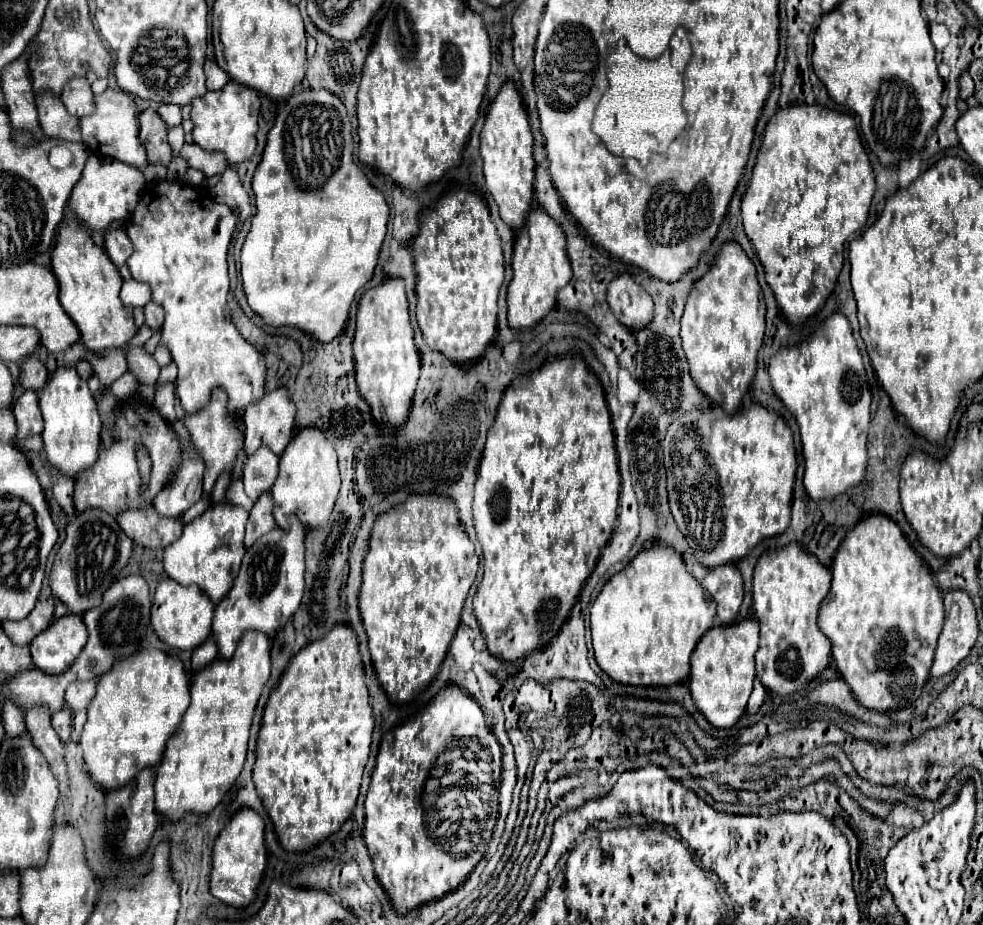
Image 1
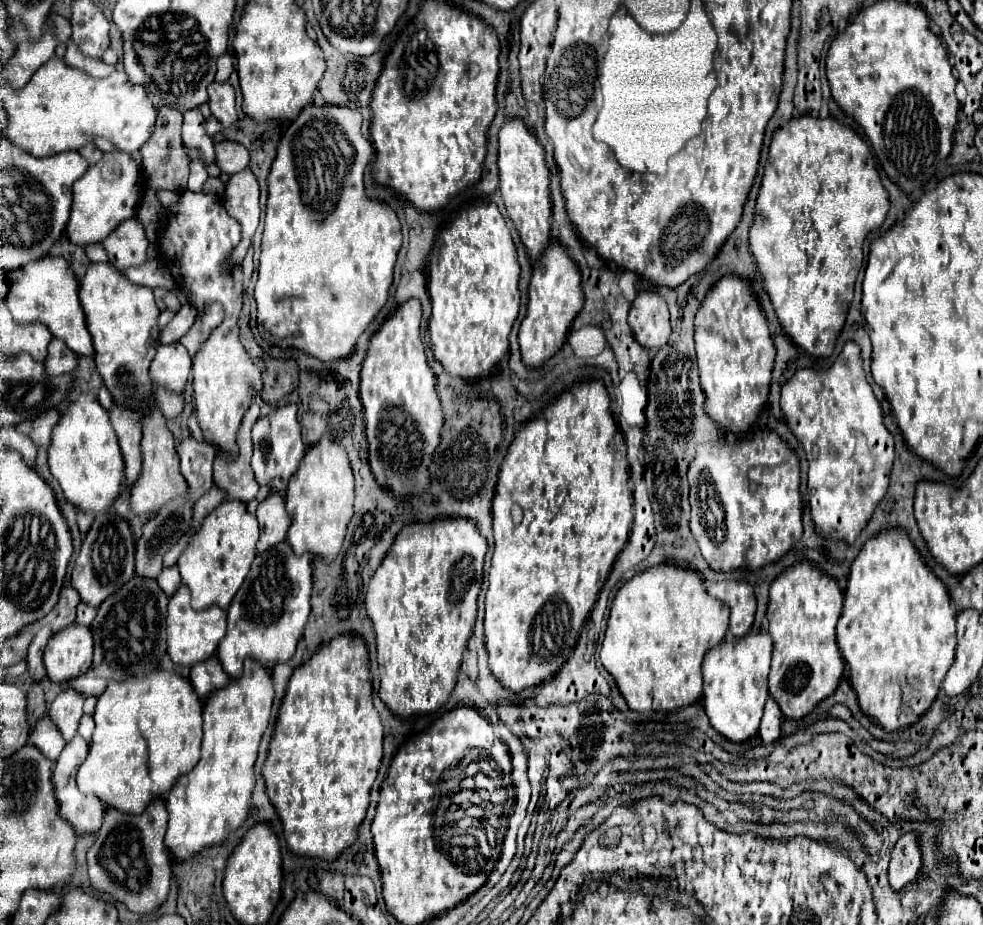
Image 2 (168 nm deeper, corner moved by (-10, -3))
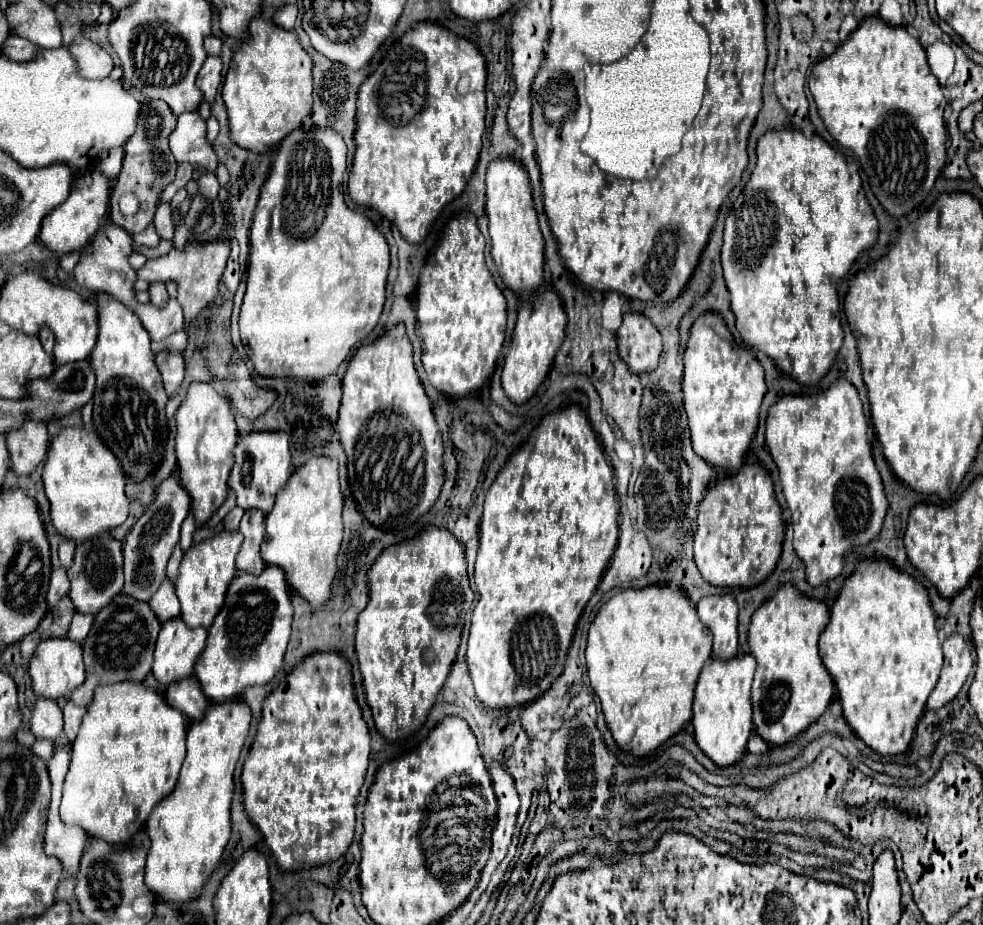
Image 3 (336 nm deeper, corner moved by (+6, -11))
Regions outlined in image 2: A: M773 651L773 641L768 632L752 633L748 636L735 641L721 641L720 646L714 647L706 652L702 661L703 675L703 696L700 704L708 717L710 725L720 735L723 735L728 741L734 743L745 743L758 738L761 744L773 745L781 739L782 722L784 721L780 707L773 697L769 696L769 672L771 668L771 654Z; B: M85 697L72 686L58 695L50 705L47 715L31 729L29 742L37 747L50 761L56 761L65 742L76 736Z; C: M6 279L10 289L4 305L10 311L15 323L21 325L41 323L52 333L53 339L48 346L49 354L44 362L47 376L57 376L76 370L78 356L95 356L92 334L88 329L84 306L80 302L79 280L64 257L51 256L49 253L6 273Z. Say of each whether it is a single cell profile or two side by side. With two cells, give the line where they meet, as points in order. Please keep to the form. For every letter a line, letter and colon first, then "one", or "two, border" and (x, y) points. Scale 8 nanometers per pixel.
A: two, border (769, 696), (766, 699), (758, 725), (758, 737)
B: two, border (47, 714), (56, 728), (65, 741)
C: two, border (53, 337), (56, 336), (62, 340), (77, 356)

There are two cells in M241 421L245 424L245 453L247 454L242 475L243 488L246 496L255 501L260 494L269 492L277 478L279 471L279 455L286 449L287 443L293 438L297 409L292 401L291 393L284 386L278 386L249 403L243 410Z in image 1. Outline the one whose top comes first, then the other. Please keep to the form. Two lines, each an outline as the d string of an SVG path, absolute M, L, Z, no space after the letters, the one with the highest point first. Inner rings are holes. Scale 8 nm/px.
M284 386L265 391L265 394L258 401L249 403L240 415L241 421L245 424L244 445L247 455L253 454L260 446L267 446L274 454L281 455L296 431L297 409L292 401L291 393L288 392L288 389L284 389Z
M260 446L253 454L246 457L242 475L246 496L255 501L260 494L269 492L279 471L279 455L274 454L267 446Z

